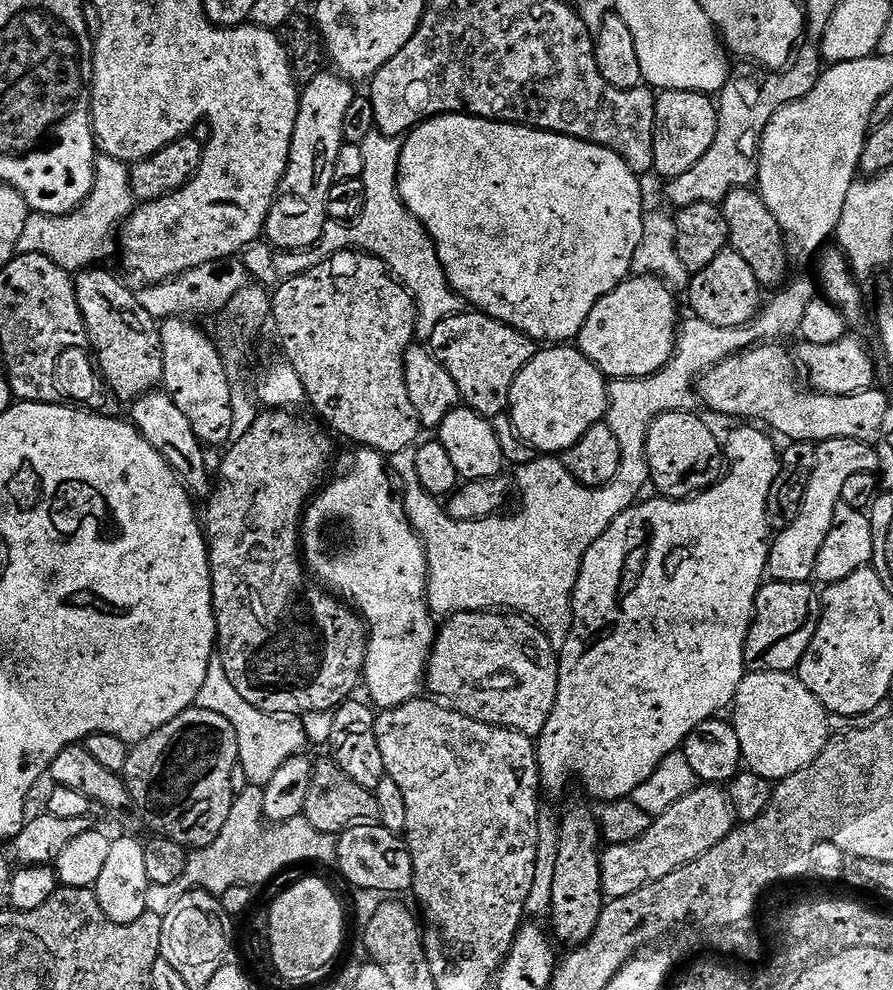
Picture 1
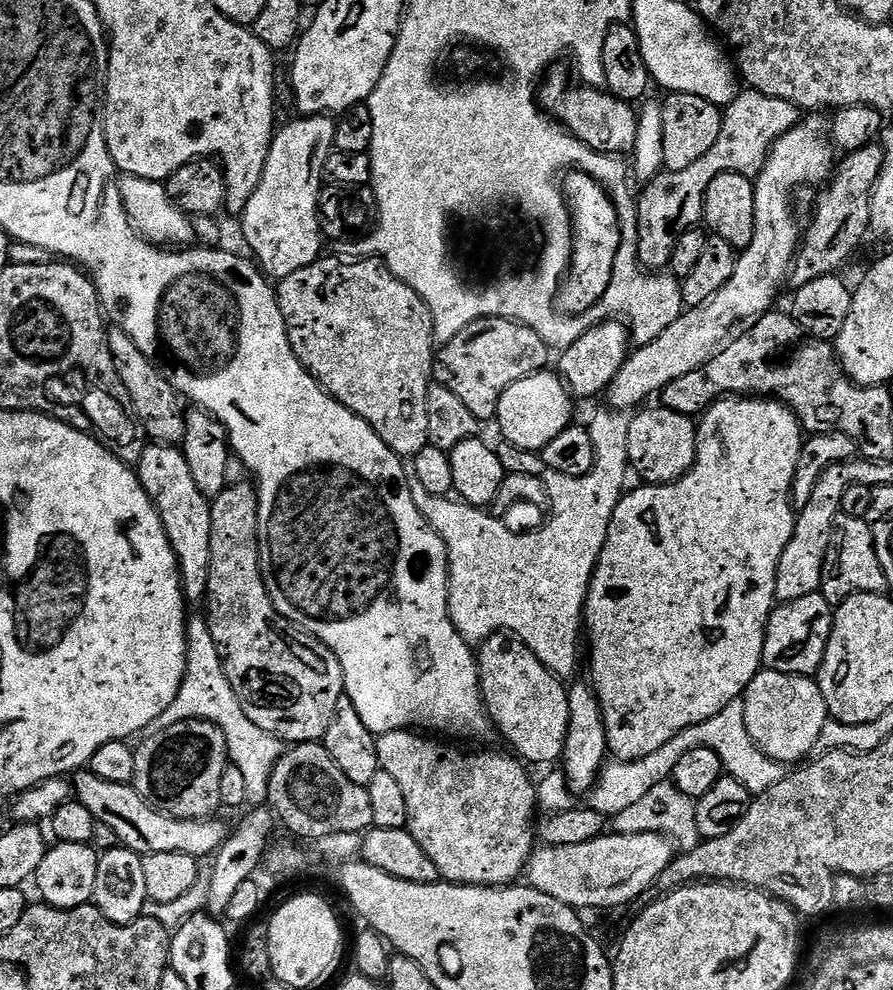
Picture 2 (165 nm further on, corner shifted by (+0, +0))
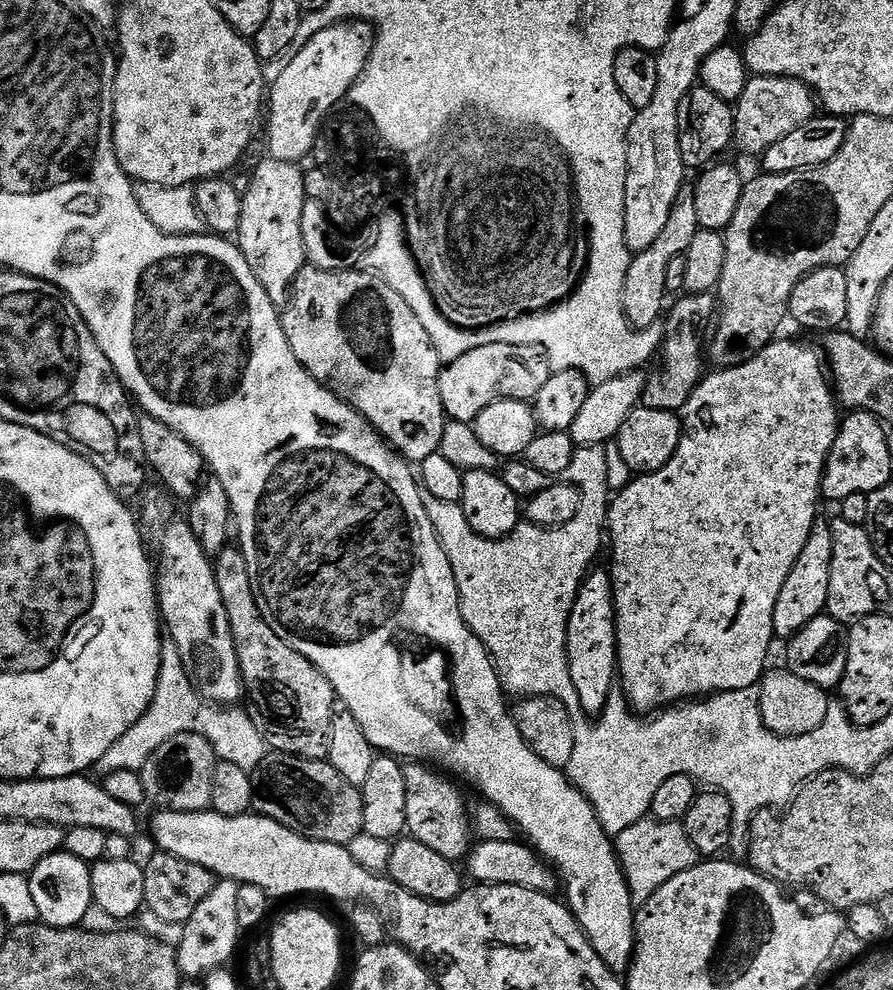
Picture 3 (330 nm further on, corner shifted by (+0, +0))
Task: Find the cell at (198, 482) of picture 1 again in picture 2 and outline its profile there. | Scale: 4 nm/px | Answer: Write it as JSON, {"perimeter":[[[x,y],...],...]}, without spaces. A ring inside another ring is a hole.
{"perimeter":[[[149,443],[140,459],[138,475],[170,538],[170,546],[180,567],[180,585],[184,588],[185,601],[203,601],[208,595],[210,578],[212,505],[209,497],[204,496],[202,490],[198,490],[197,484],[194,483],[183,451],[170,444]]]}

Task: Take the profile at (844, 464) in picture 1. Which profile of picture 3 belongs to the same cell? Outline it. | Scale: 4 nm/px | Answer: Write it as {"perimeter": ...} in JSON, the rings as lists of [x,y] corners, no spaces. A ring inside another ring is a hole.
{"perimeter":[[[824,518],[817,519],[816,525],[810,530],[810,538],[802,554],[798,554],[798,562],[794,562],[794,570],[790,570],[790,578],[782,585],[778,594],[778,602],[774,602],[774,633],[781,641],[787,642],[792,639],[806,622],[814,622],[814,618],[825,615],[828,607],[828,595],[830,594],[830,562],[834,562],[834,538],[832,537],[832,525]]]}

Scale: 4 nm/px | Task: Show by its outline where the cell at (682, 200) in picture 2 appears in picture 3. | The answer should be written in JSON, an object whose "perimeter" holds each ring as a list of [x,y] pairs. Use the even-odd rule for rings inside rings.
{"perimeter":[[[685,186],[680,189],[674,202],[674,210],[670,210],[670,222],[666,222],[666,230],[658,234],[658,239],[654,241],[654,246],[650,246],[650,250],[635,253],[630,262],[630,270],[626,270],[622,302],[626,318],[633,328],[649,328],[665,315],[664,299],[669,299],[670,296],[666,290],[666,269],[670,267],[670,262],[674,262],[674,258],[684,255],[690,242],[694,242],[694,234],[700,229],[698,214],[694,210],[694,191]]]}

